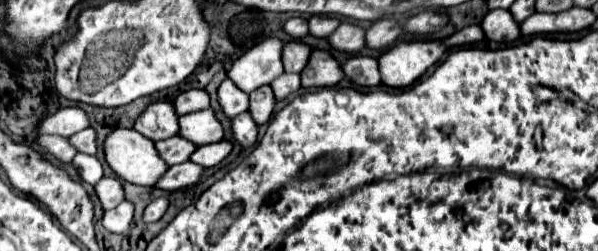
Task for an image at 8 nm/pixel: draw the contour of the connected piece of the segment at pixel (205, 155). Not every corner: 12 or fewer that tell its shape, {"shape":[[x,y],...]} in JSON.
{"shape":[[232,142],[196,148],[192,162],[204,168],[216,166],[232,152]]}

